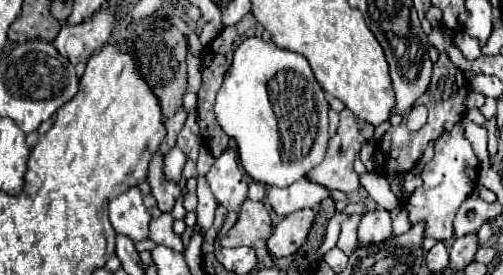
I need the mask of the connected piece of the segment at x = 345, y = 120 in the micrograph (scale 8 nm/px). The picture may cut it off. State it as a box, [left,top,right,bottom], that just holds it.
[307,108,363,192]

